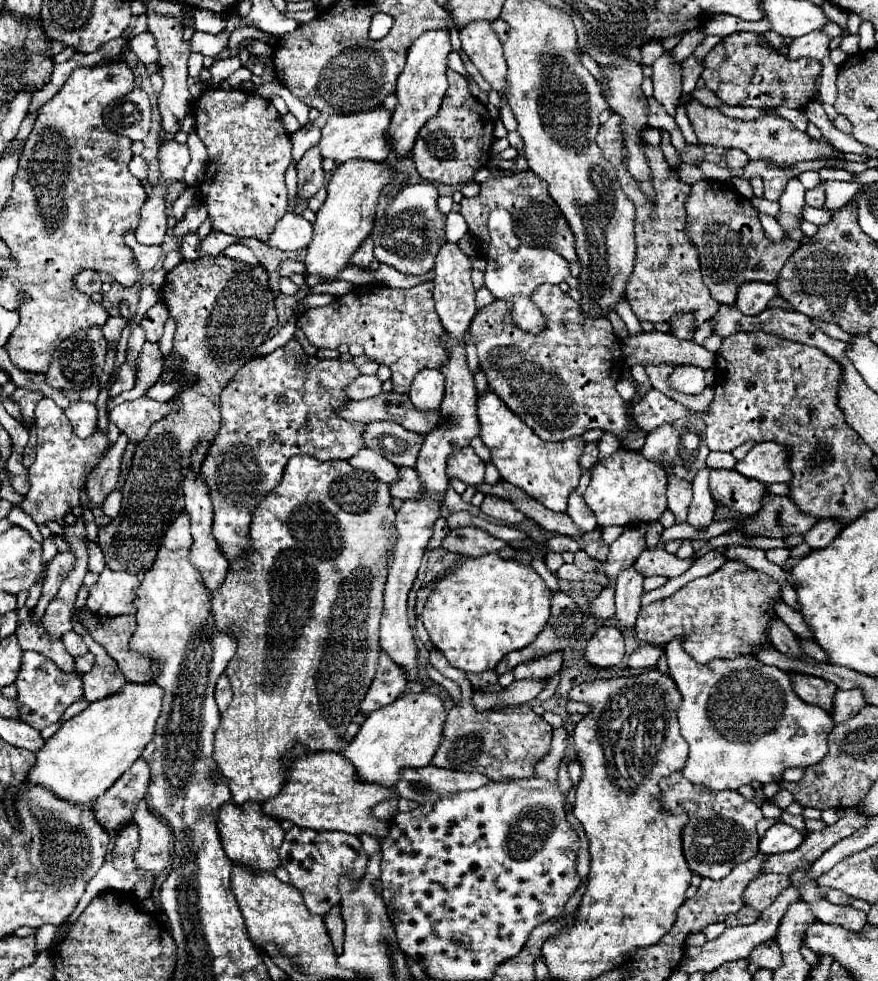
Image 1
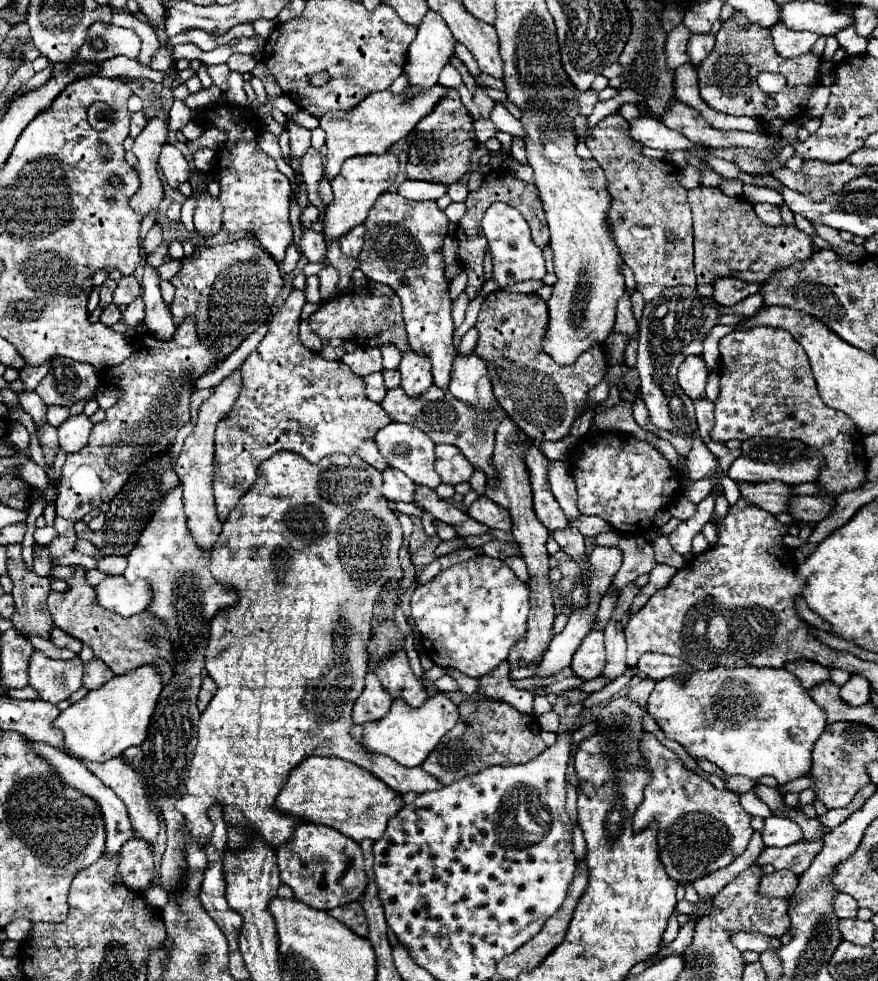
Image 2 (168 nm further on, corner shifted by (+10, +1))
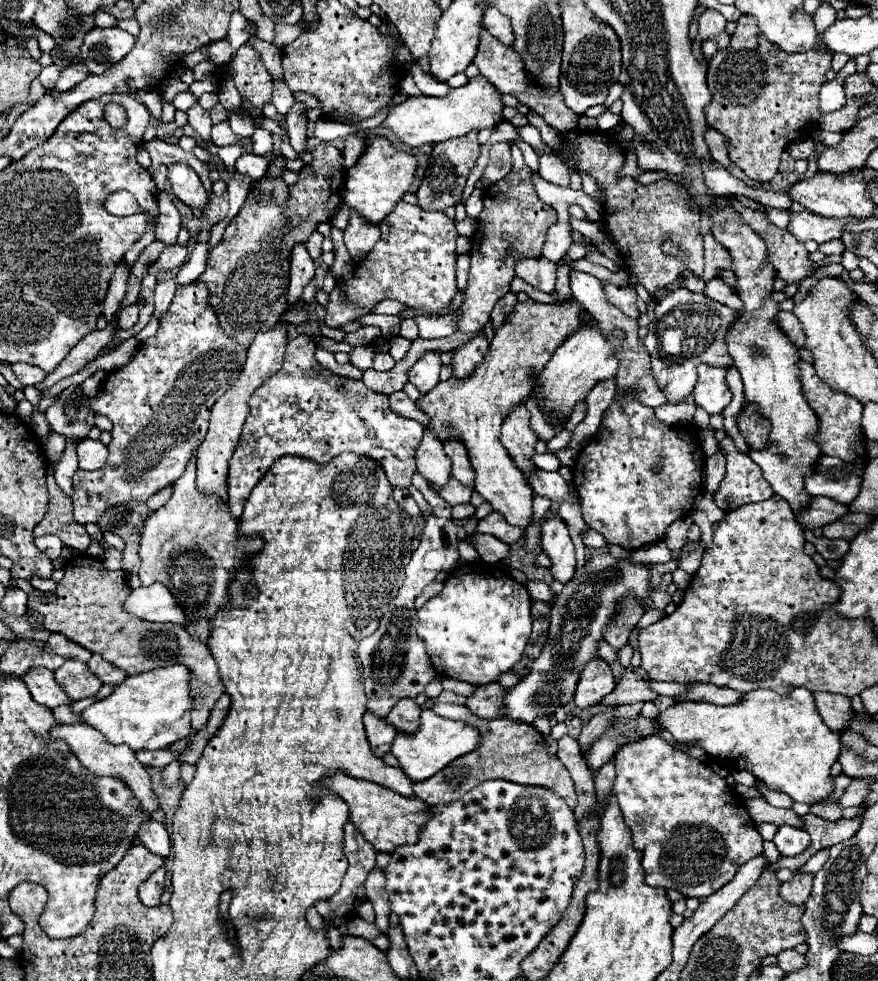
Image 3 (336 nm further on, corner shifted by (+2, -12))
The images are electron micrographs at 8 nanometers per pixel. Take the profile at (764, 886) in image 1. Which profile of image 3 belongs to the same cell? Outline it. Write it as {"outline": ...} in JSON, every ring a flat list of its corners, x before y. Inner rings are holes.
{"outline":[[795,872,789,882,781,884,781,896,791,904,803,904,811,894,811,886,813,886,811,874]]}

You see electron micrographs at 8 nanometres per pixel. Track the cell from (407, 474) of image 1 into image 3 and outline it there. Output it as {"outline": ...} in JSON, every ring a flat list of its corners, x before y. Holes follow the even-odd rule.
{"outline":[[477,534,477,538,473,538,471,544,477,548,477,552,481,554,481,560,487,564,495,564,507,554,507,544,503,544,501,540,489,534]]}

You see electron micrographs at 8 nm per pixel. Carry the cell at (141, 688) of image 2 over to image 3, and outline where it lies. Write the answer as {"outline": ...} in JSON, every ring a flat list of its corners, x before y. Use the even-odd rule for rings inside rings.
{"outline":[[183,664,127,676,111,696,83,710,83,718,89,726,105,734,111,744,125,742,131,750,159,750,191,734,193,696,189,684,191,672]]}

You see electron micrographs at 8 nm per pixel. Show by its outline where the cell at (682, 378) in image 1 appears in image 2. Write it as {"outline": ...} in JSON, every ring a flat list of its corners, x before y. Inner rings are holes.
{"outline":[[689,355,681,365,677,373,679,387,689,395,691,399,701,399,705,397,705,385,707,385,707,367,705,361,697,355]]}

